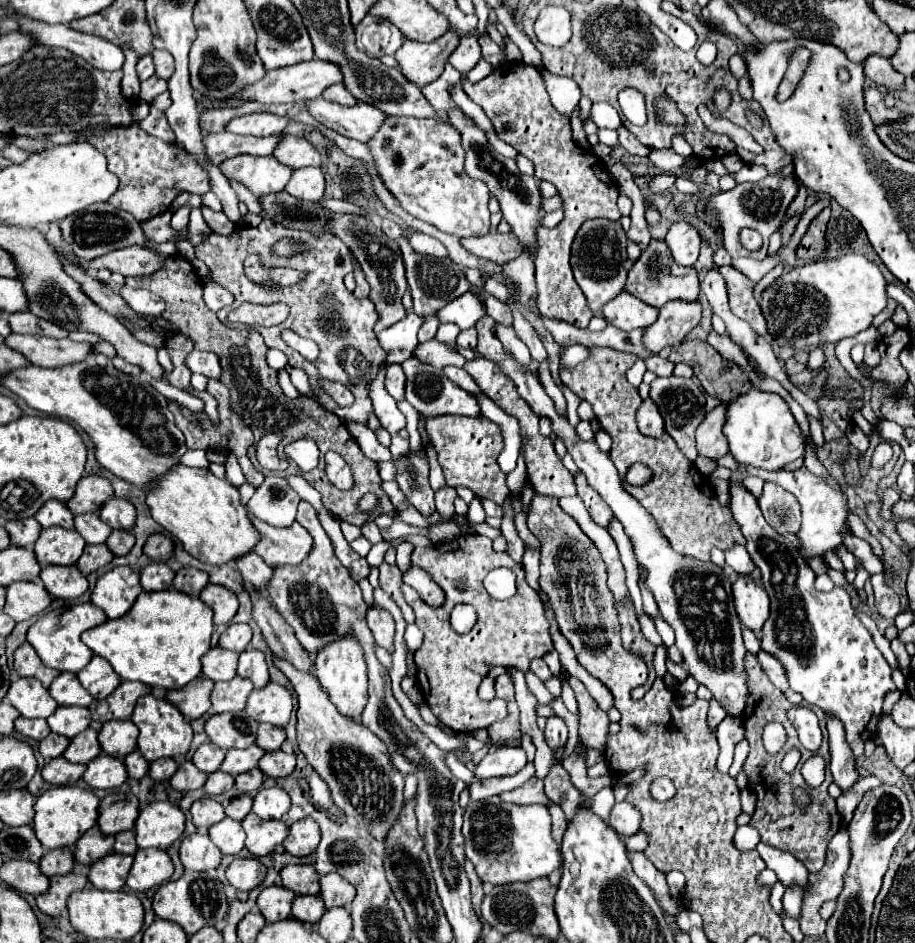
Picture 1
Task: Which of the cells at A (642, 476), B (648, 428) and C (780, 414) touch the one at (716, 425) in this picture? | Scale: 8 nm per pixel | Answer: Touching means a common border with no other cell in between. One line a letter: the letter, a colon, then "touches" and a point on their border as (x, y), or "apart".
A: apart
B: apart
C: touches (723, 427)

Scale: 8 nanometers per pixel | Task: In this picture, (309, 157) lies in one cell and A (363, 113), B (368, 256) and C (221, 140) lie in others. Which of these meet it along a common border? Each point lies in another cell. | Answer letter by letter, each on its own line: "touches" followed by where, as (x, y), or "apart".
A: apart
B: apart
C: touches (277, 143)

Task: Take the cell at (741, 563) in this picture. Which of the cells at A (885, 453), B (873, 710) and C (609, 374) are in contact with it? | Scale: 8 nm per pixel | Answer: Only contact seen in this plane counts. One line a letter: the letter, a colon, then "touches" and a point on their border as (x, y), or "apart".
A: apart
B: touches (749, 556)
C: touches (734, 545)

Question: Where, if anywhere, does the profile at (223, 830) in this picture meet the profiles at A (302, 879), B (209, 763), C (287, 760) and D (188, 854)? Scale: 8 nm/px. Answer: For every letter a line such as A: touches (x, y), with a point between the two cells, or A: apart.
A: apart
B: apart
C: apart
D: touches (215, 844)

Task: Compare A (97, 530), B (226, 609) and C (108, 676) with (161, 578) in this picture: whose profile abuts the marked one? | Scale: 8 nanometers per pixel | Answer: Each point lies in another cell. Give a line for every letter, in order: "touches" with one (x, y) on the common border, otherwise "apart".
A: apart
B: apart
C: apart

